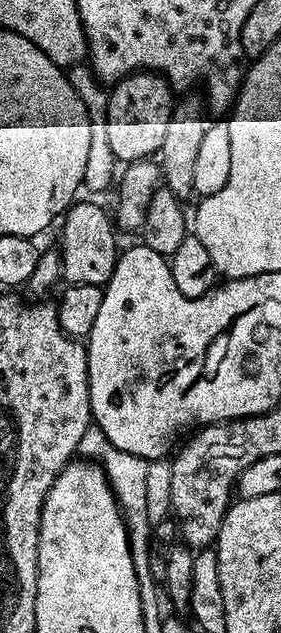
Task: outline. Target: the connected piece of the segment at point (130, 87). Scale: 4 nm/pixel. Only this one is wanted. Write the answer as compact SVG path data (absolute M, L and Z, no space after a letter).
M139 71L122 78L108 94L106 129L112 155L122 163L153 158L161 150L176 105L170 82L159 74Z

